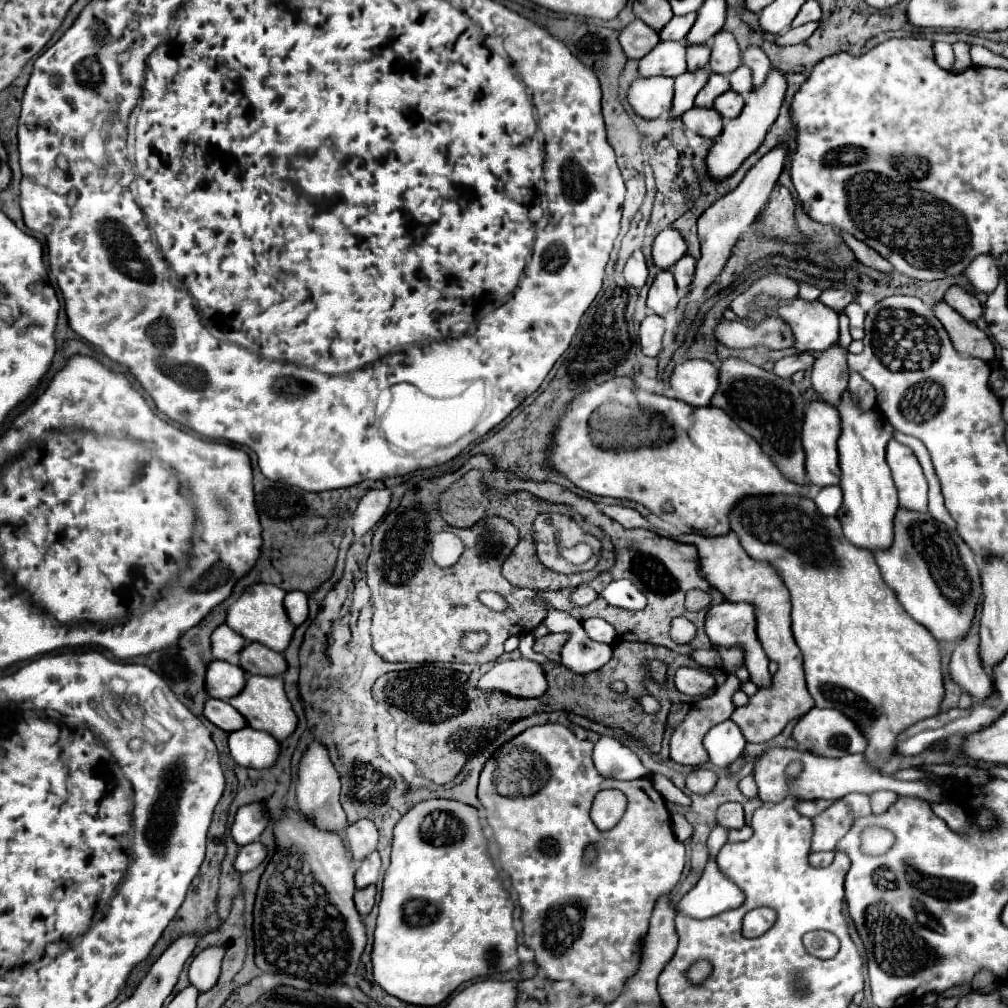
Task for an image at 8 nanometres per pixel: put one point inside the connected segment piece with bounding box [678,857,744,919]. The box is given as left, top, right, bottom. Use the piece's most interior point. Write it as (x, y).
(714, 893)

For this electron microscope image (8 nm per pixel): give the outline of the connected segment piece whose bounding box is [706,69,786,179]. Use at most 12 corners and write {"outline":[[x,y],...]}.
{"outline":[[770,71],[708,153],[716,179],[760,147],[782,107],[786,81]]}

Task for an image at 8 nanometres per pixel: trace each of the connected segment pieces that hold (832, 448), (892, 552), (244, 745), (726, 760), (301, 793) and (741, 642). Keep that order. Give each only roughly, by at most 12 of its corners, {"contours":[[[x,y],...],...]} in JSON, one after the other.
{"contours":[[[814,399],[806,407],[802,447],[806,479],[838,485],[840,415]],[[898,507],[874,557],[936,639],[968,633],[980,565],[954,529]],[[252,727],[232,731],[228,747],[238,765],[274,765],[280,743]],[[730,719],[712,727],[704,739],[710,761],[728,767],[746,739]],[[312,741],[298,763],[300,811],[342,833],[340,775]],[[752,603],[708,609],[714,647],[738,647],[758,687],[768,687],[768,657],[756,637]]]}

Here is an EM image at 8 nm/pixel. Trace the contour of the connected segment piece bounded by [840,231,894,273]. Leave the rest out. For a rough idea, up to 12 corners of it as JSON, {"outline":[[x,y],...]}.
{"outline":[[840,231],[856,259],[882,273],[892,273],[874,249],[858,241],[846,231]]}

